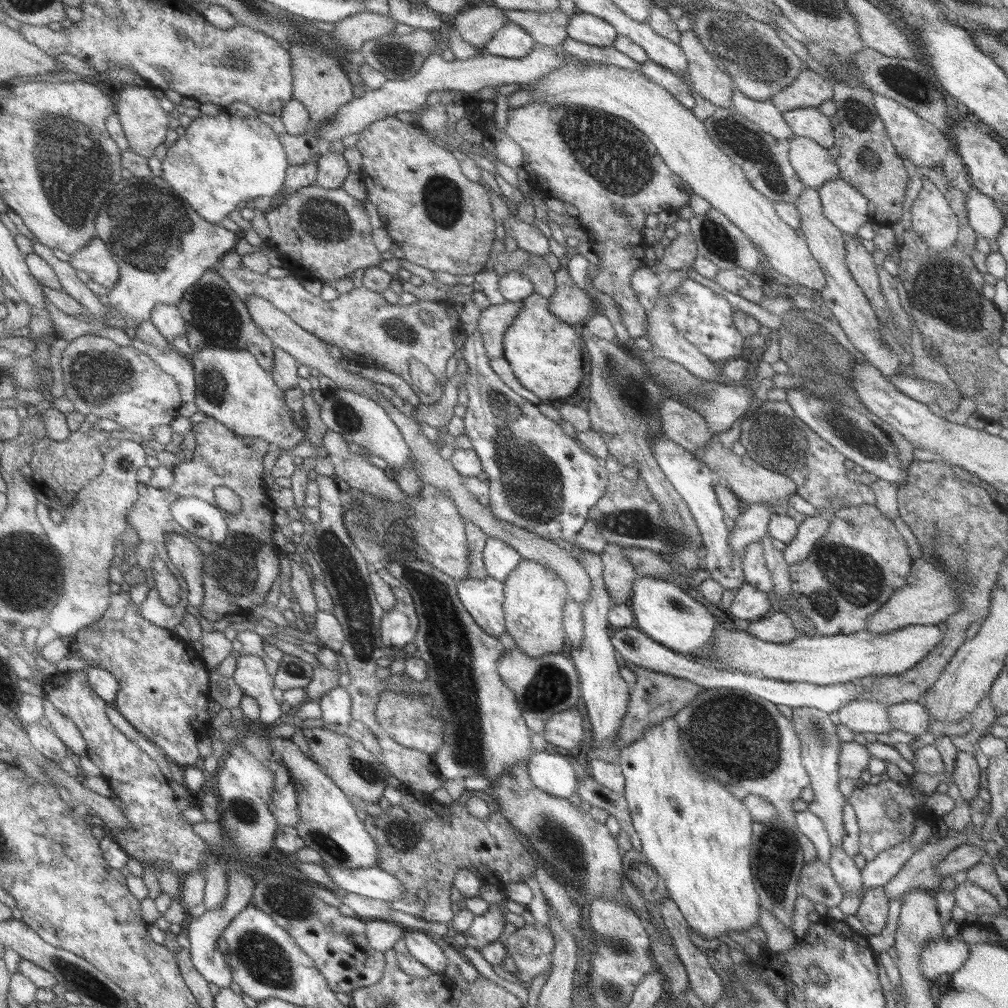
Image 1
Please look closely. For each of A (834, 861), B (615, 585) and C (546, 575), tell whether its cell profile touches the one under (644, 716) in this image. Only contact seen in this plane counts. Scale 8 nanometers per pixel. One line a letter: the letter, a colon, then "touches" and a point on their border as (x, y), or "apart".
A: apart
B: apart
C: apart

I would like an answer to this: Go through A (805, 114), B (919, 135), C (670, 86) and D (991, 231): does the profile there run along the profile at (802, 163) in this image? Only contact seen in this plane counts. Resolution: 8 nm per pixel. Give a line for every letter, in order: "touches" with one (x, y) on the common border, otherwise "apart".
A: touches (810, 139)
B: apart
C: apart
D: apart

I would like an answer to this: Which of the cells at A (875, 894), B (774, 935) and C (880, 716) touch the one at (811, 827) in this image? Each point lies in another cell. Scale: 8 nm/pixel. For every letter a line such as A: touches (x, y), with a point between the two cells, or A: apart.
A: apart
B: apart
C: apart

